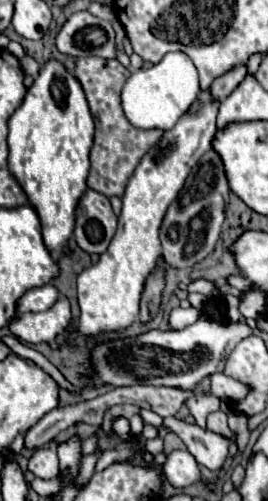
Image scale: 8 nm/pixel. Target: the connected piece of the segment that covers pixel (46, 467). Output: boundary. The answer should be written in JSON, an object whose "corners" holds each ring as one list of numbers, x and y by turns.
{"corners":[[42,447,42,449,34,451,32,459,28,461,28,469,40,479,54,479,54,477,58,477,60,463,58,463,56,451,52,451,50,447]]}

